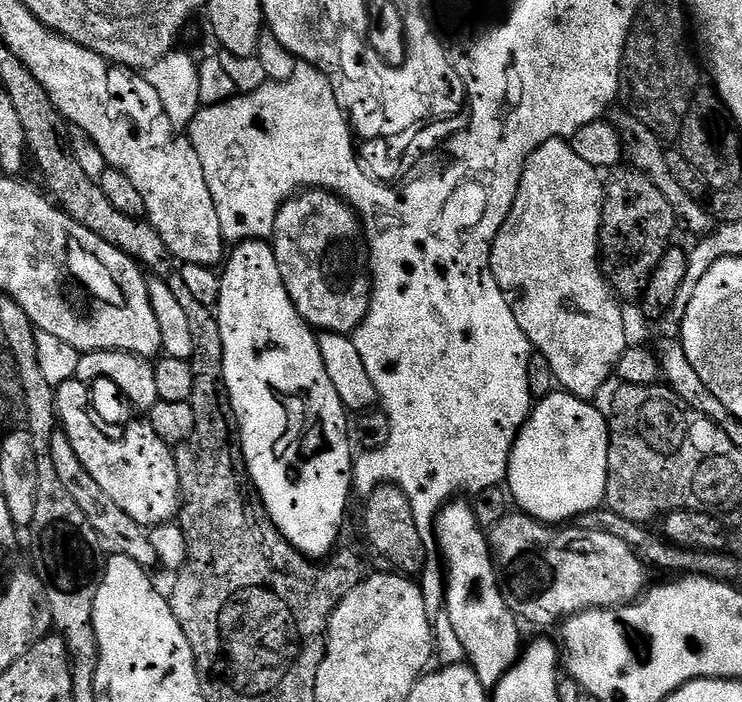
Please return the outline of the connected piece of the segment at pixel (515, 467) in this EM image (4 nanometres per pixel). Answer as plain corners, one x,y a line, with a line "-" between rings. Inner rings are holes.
555,390
544,401
537,403
532,411
528,413
528,420
516,435
516,444
512,447
510,462
508,463
508,475
506,477
506,488
512,491
512,496
516,499
515,507
526,516
533,516
535,520
553,526
563,525
565,522
575,521
577,518
585,516
590,510
601,507
605,503
606,478
608,477
608,418
607,415
592,405
587,399
579,396
571,396
563,390

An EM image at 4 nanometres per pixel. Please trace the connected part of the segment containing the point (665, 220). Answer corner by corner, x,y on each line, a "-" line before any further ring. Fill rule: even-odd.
620,166
609,176
612,177
607,177
604,186
604,224
600,228
602,271
605,280
621,301
639,301
644,291
647,290
660,259
668,252
673,243
672,235
677,235
676,215
670,202
666,202
666,194
662,194
662,190
658,190
656,183
646,174
636,171
631,166

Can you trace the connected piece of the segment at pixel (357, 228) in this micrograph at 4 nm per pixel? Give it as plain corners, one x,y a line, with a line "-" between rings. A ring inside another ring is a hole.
324,188
301,190
278,210
270,243
286,294
304,321
317,333
355,333
372,297
368,245
357,209

